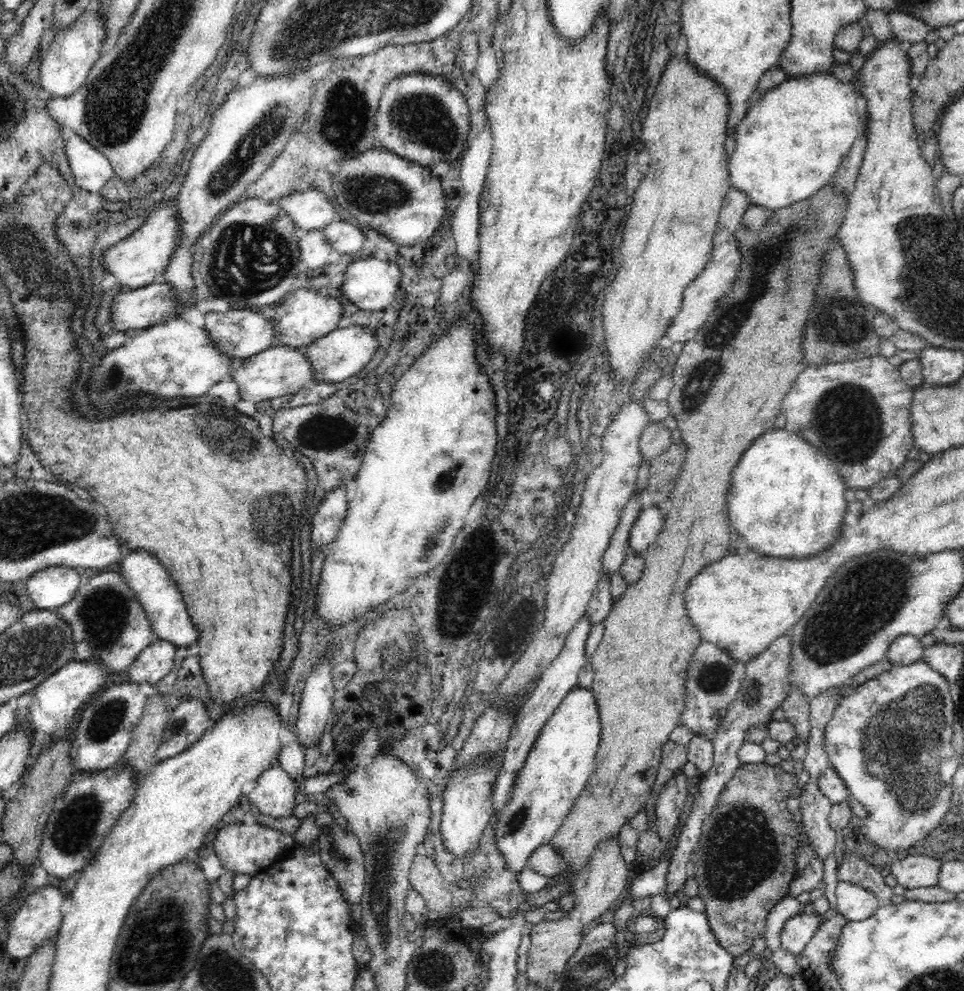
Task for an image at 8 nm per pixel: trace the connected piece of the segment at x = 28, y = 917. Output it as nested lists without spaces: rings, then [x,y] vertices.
[[[46,884],[22,903],[8,924],[8,939],[6,940],[8,955],[24,962],[36,950],[36,946],[40,946],[44,940],[56,940],[63,921],[63,908],[60,906],[63,901],[62,891]]]

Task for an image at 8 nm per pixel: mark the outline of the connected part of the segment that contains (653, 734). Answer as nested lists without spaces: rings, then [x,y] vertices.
[[[828,184],[810,198],[776,211],[757,229],[741,223],[733,231],[741,254],[740,270],[733,279],[733,286],[720,298],[696,336],[685,341],[673,366],[674,385],[666,401],[669,414],[675,418],[682,434],[687,453],[671,492],[672,507],[666,515],[663,529],[644,554],[644,572],[613,603],[608,617],[603,621],[602,641],[589,658],[594,670],[591,689],[600,717],[601,738],[592,775],[550,842],[566,861],[562,878],[570,878],[564,876],[568,872],[571,872],[573,879],[576,878],[597,843],[608,835],[619,834],[620,828],[643,810],[650,798],[663,746],[670,740],[670,732],[680,725],[681,712],[685,708],[686,671],[702,640],[692,622],[688,622],[688,614],[684,614],[684,590],[692,574],[733,551],[726,501],[733,470],[752,443],[766,430],[776,429],[775,418],[781,413],[783,398],[798,374],[808,366],[803,354],[802,330],[816,297],[816,286],[820,280],[818,270],[823,263],[821,258],[826,254],[828,241],[838,238],[839,228],[844,222],[848,194],[848,189]]]

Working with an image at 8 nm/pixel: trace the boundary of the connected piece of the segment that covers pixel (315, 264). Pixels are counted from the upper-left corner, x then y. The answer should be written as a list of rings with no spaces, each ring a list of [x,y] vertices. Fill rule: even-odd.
[[[323,229],[301,233],[298,246],[301,262],[304,264],[303,269],[308,266],[308,269],[312,268],[312,270],[328,264],[328,256],[333,249],[326,241],[326,233]]]

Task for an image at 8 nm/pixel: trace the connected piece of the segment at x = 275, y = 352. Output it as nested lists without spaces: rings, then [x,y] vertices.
[[[272,346],[240,362],[232,372],[232,378],[237,382],[237,396],[257,403],[294,396],[306,382],[314,379],[314,371],[312,363],[305,360],[304,350]]]

